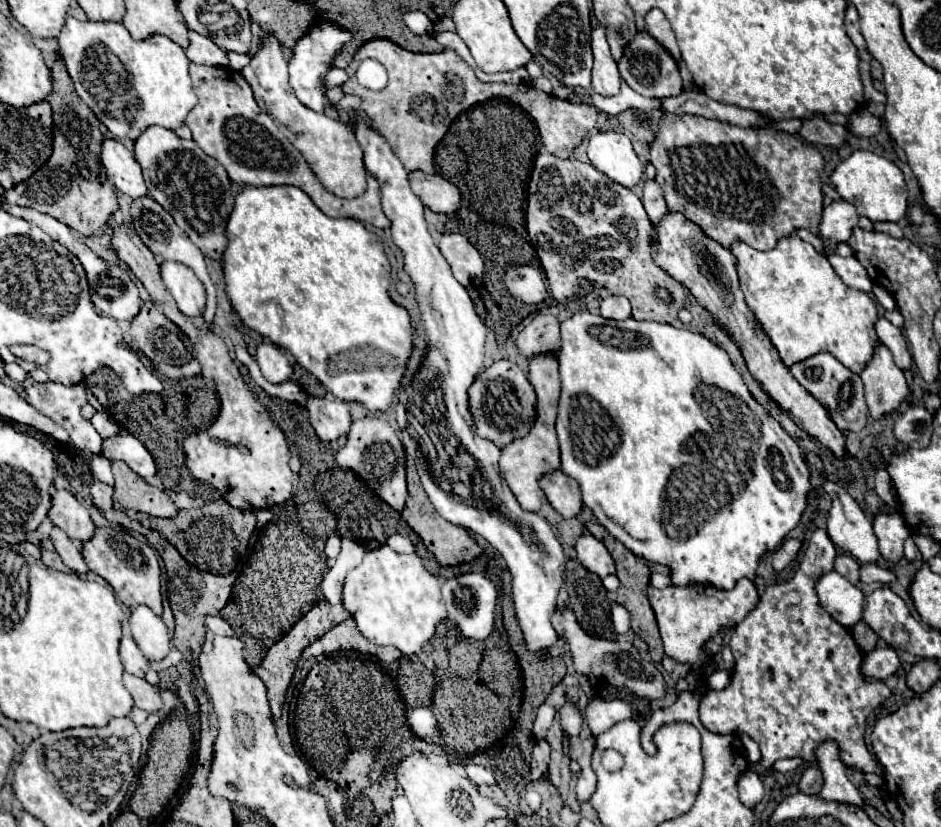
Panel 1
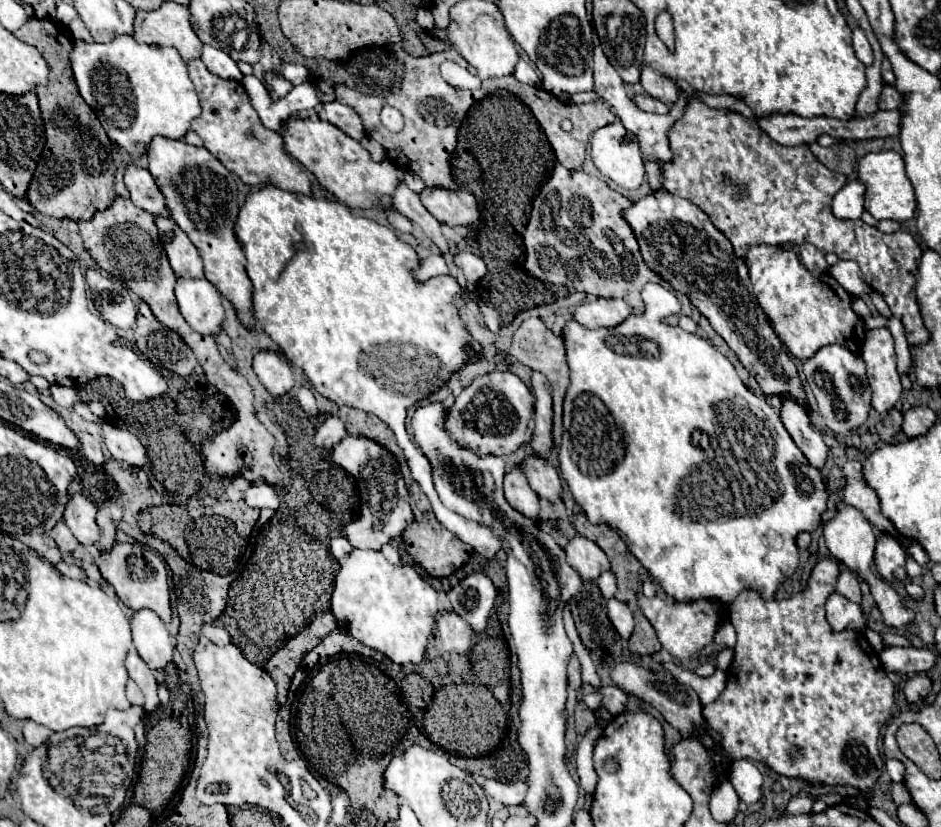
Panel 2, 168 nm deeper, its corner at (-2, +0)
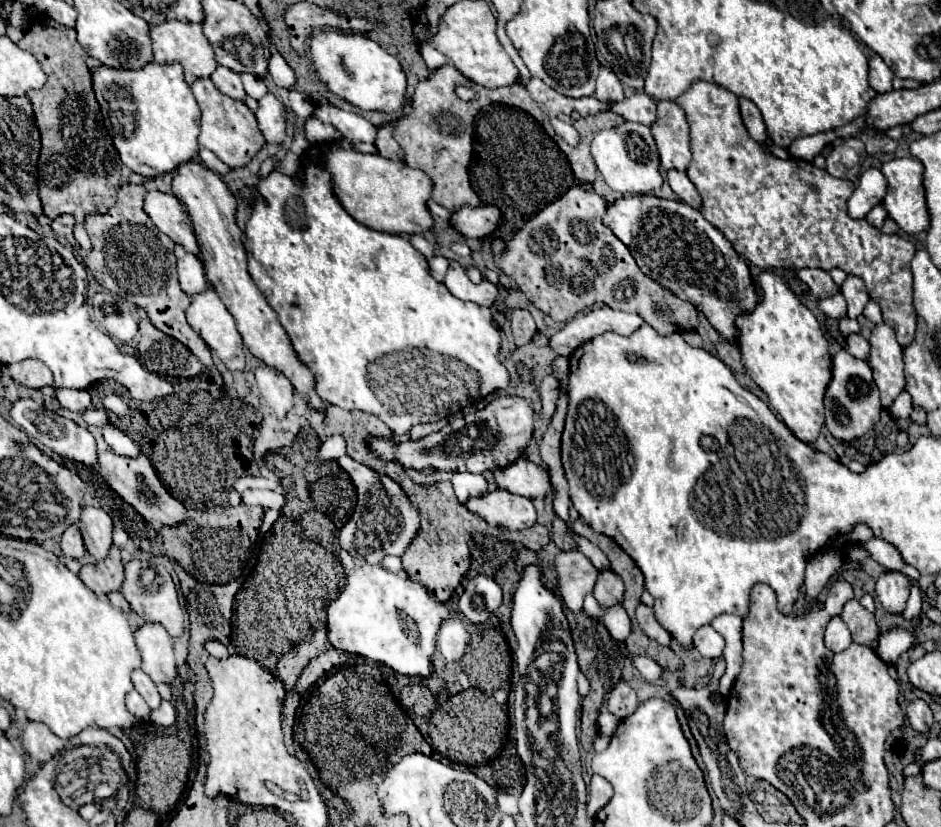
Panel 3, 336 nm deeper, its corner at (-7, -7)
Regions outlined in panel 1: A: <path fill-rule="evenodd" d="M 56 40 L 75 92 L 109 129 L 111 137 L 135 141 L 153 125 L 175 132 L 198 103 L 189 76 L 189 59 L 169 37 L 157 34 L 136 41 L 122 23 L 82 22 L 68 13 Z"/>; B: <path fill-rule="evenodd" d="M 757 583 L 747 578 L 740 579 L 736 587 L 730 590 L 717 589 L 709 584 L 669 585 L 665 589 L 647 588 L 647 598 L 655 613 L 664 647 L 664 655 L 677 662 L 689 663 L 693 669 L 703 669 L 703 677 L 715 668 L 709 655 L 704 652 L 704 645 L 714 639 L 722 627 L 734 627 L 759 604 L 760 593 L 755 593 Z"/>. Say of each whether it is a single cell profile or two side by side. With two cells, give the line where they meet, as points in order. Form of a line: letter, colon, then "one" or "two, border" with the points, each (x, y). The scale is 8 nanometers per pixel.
A: one
B: one

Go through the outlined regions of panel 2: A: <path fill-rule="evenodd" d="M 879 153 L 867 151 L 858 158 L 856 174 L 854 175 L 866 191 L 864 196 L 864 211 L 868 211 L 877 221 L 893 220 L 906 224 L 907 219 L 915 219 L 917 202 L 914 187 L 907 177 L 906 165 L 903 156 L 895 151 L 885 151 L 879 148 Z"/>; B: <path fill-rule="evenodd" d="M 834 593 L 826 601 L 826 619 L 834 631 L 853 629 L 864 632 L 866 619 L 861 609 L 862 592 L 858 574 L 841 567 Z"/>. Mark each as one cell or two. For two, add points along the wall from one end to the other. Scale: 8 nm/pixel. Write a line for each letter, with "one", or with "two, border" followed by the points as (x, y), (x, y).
A: one
B: two, border (836, 589), (843, 596), (860, 604)

